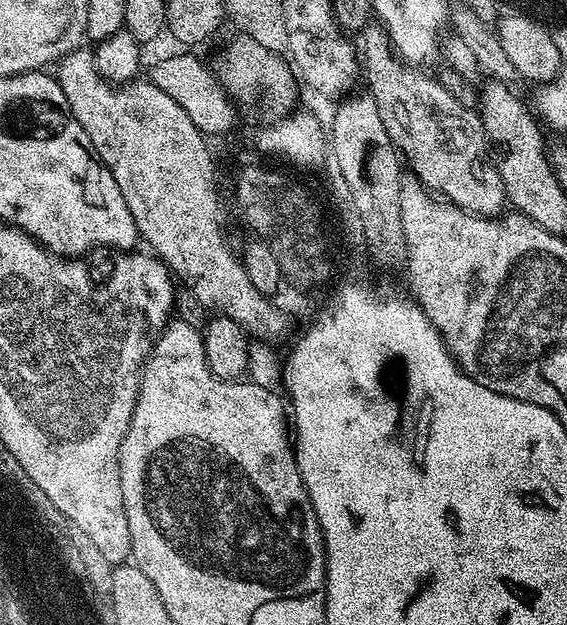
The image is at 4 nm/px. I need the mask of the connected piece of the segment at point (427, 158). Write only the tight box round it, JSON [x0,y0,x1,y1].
[360,24,508,218]

